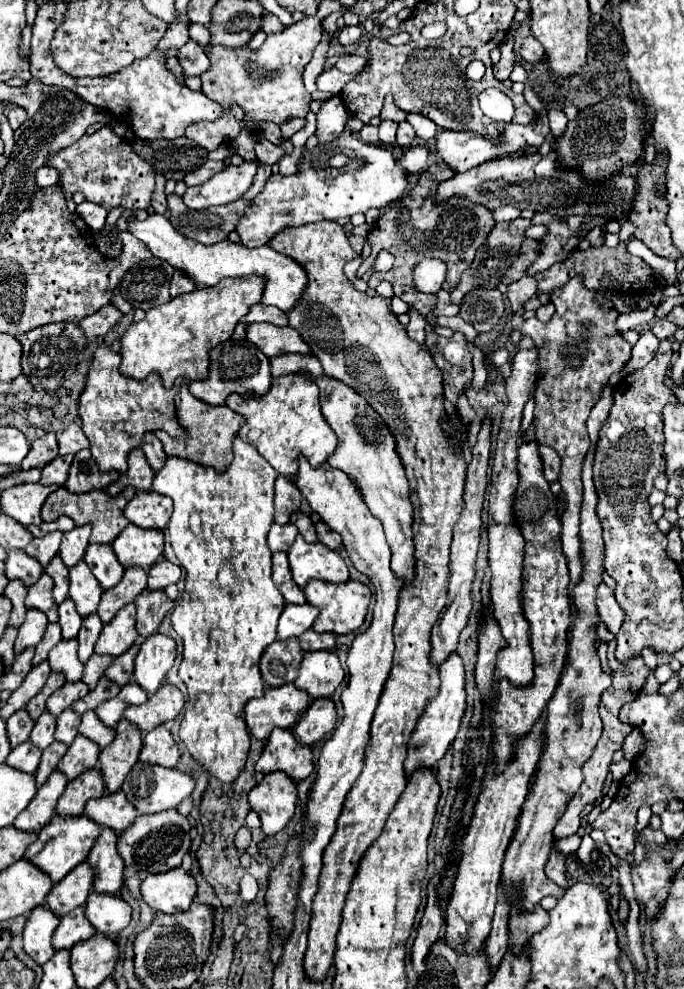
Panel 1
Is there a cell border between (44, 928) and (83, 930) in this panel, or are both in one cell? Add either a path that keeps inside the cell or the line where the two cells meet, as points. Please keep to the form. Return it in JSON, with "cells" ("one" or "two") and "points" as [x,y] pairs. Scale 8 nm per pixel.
{"cells":"two","points":[[57,951],[52,946],[52,938],[54,932],[56,931],[56,928],[59,926],[61,917]]}

